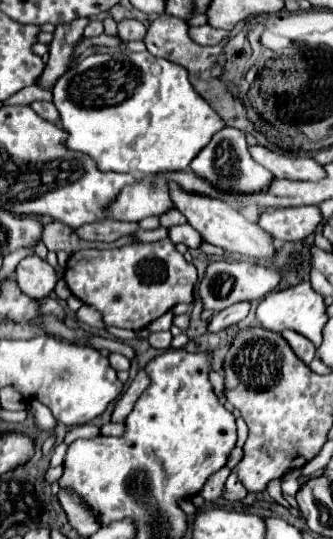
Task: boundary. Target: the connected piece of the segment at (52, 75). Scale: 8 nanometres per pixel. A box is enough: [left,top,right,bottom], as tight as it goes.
[38,18,88,90]

